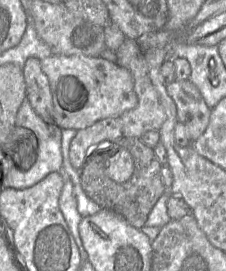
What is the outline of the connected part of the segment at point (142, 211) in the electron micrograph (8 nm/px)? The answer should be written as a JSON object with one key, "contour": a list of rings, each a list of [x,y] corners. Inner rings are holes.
{"contour":[[[122,136],[104,149],[93,152],[86,158],[80,171],[80,184],[86,196],[101,209],[106,209],[121,216],[129,225],[141,229],[155,203],[167,192],[160,176],[161,165],[155,157],[153,149],[144,145],[138,138]],[[126,150],[132,157],[134,170],[130,179],[118,184],[105,175],[105,162],[116,152]]]}

